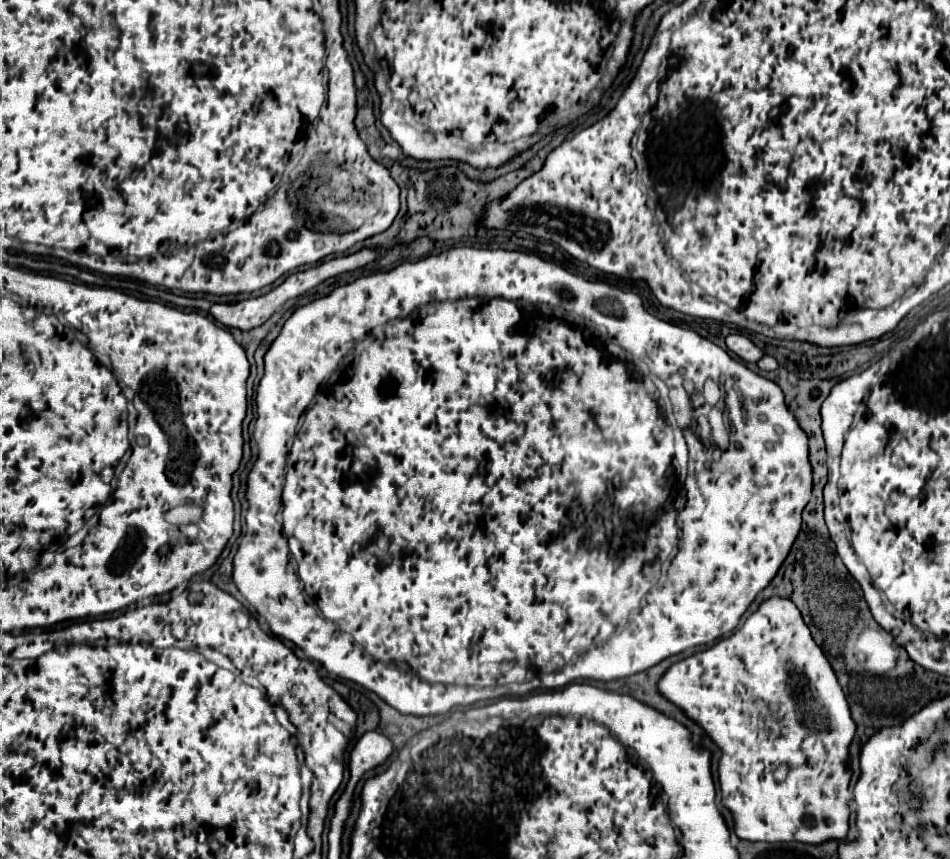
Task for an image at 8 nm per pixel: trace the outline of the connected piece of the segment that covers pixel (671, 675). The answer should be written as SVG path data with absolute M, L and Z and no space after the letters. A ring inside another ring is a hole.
M772 597L768 601L764 601L758 611L754 611L746 623L742 625L742 629L734 631L732 635L720 639L716 645L712 645L706 651L698 651L692 657L674 663L664 677L658 683L660 693L672 701L674 705L678 705L682 711L686 711L686 715L690 719L694 719L696 723L700 723L704 727L704 731L712 737L712 741L722 749L722 759L718 765L720 771L720 791L722 791L722 801L724 805L732 811L734 815L734 823L736 823L736 835L740 839L748 839L748 841L768 841L768 843L776 843L776 841L802 841L802 843L822 843L826 839L844 839L848 833L848 783L850 783L850 773L846 767L848 761L848 745L856 733L856 725L850 717L850 709L844 697L842 687L838 685L838 679L828 663L828 659L824 657L822 649L814 643L808 625L802 621L800 611L796 609L796 605L790 599L782 599L782 597ZM786 763L788 765L788 777L784 781L776 781L774 779L774 771Z

